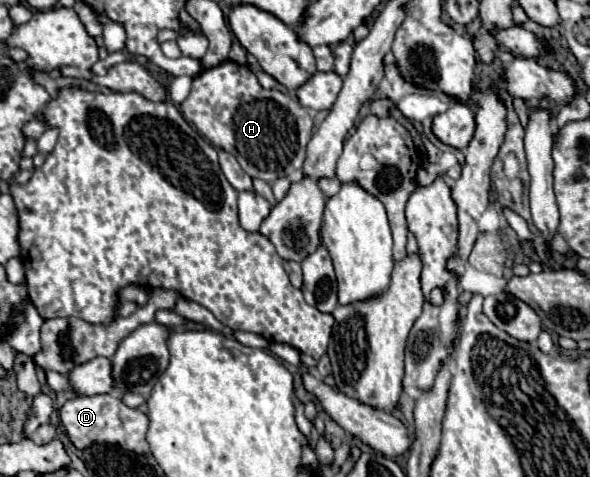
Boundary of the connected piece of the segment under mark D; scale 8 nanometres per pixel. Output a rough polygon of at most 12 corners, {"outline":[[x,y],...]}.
{"outline":[[112,394],[76,396],[60,420],[90,444],[148,454],[148,414]]}

